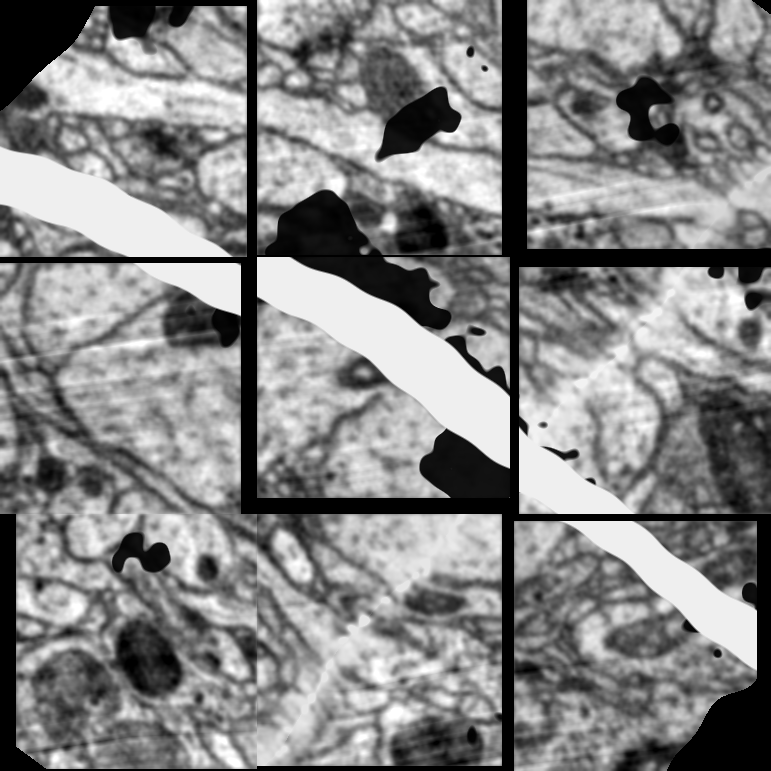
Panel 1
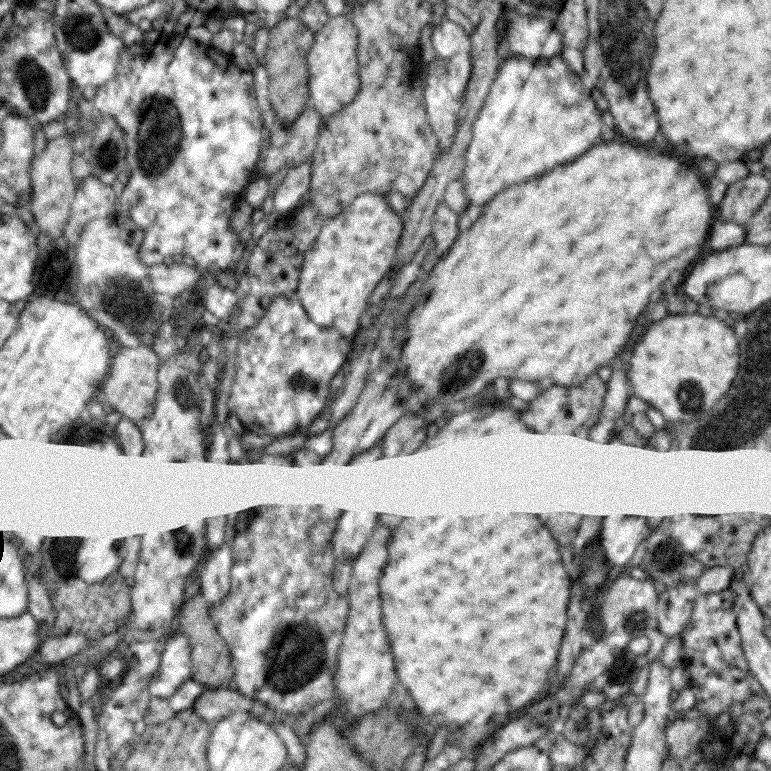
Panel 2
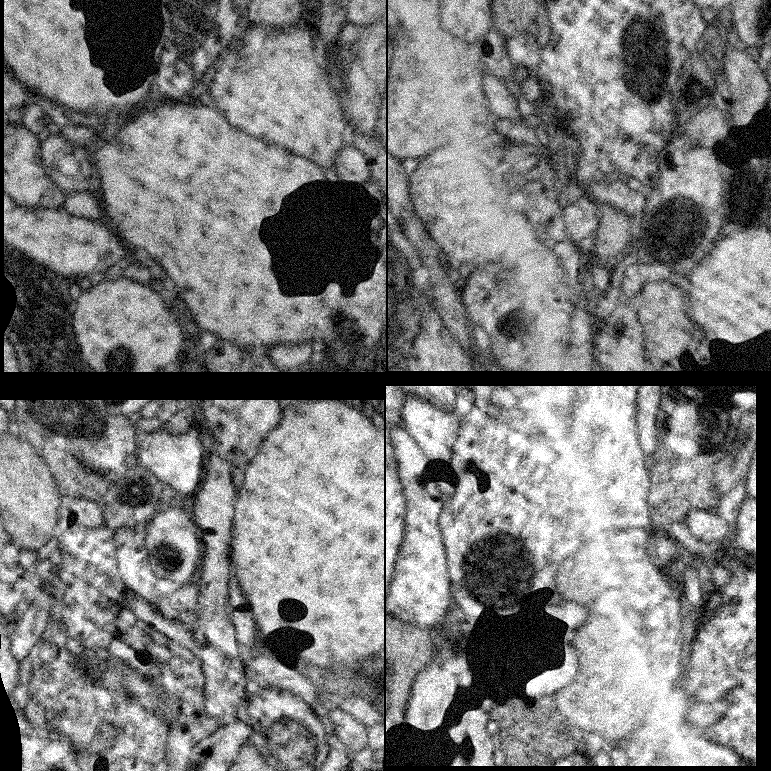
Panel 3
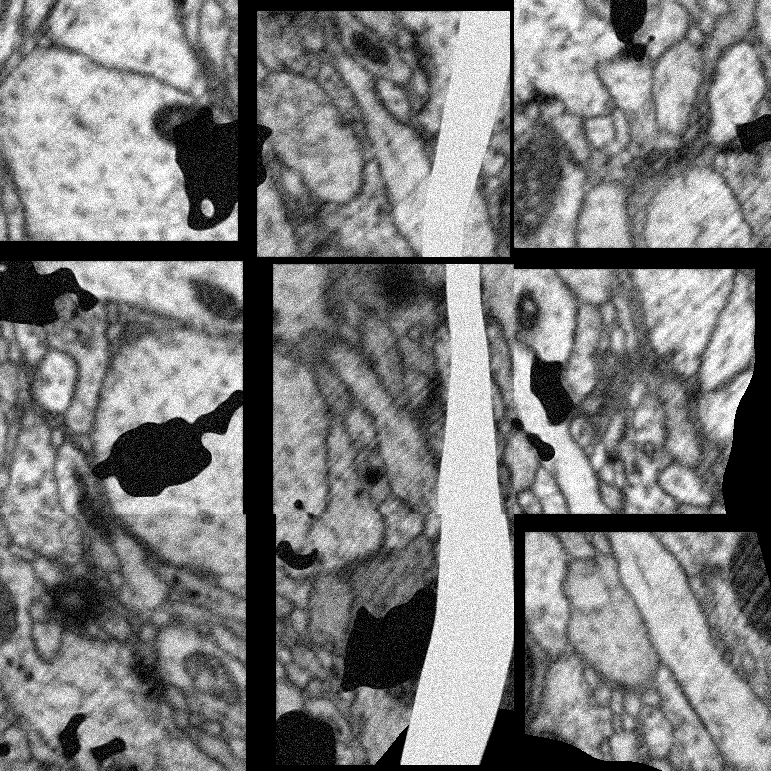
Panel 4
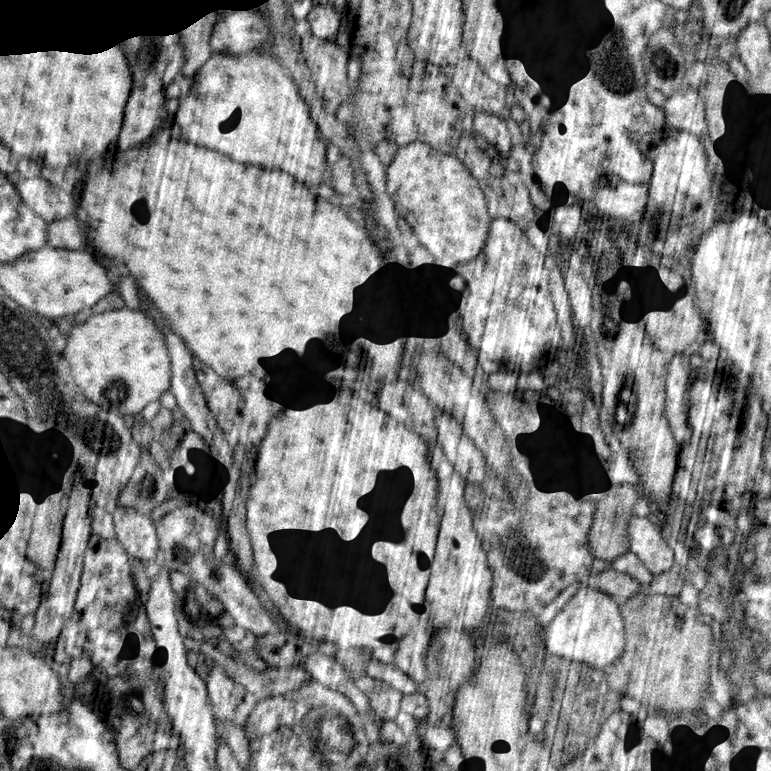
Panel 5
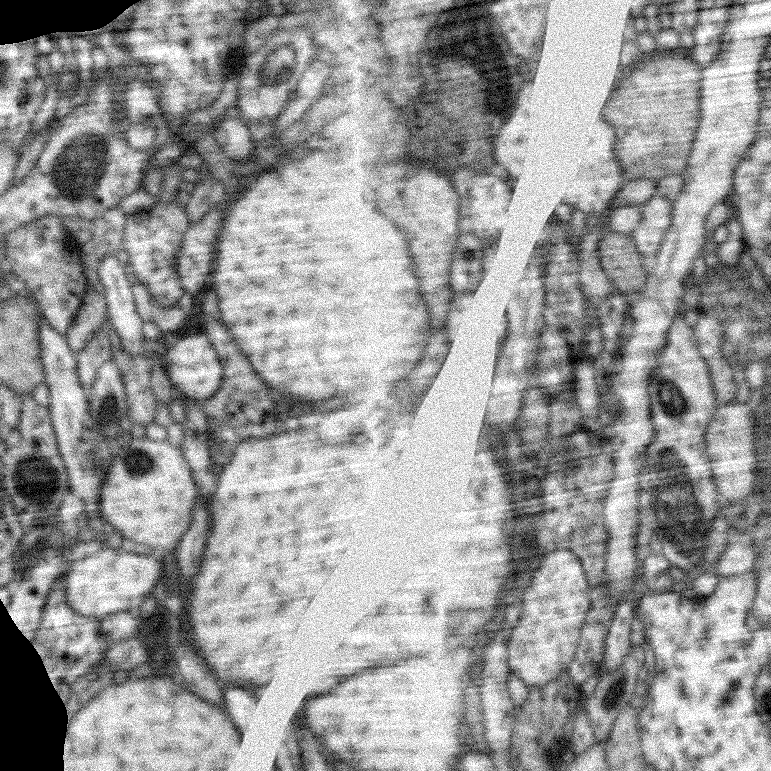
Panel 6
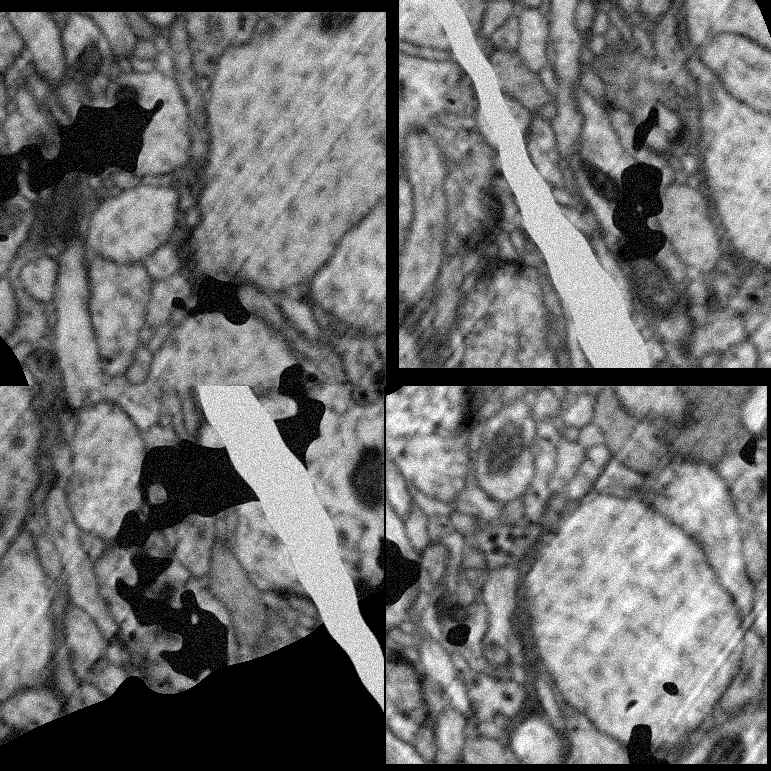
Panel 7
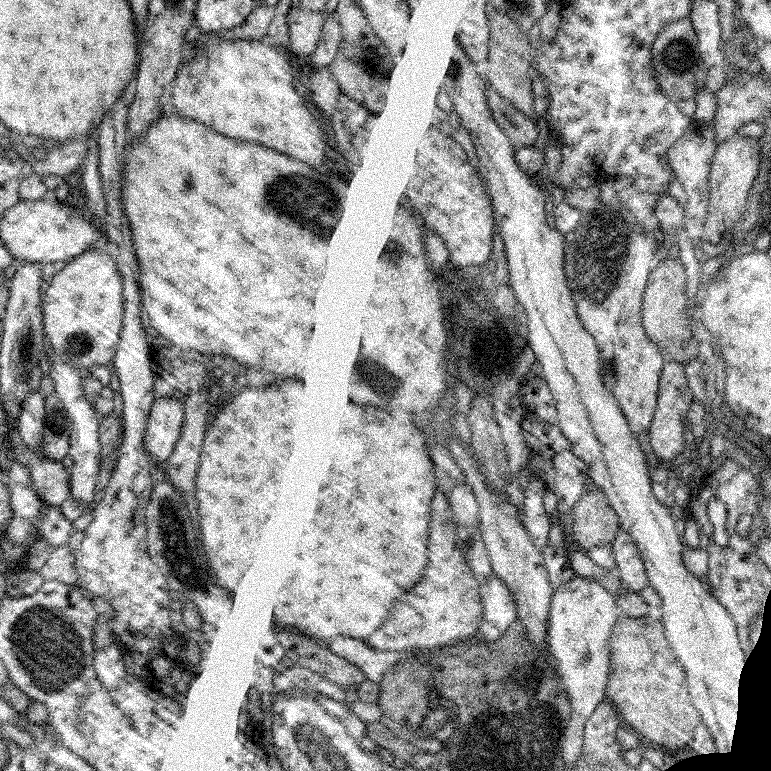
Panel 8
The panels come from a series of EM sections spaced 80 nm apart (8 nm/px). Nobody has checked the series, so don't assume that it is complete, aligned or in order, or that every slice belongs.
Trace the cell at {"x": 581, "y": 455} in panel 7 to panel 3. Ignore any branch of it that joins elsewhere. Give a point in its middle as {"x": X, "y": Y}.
{"x": 351, "y": 732}

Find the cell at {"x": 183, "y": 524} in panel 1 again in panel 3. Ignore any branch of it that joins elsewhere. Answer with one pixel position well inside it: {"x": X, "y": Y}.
{"x": 125, "y": 333}

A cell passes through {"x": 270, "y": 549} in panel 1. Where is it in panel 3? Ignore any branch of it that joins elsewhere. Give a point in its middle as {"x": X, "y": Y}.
{"x": 177, "y": 460}

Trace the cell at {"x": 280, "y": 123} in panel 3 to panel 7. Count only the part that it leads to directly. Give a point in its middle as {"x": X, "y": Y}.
{"x": 379, "y": 278}

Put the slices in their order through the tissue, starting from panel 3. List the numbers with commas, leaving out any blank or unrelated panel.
3, 2, 5, 7, 6, 4, 8, 1

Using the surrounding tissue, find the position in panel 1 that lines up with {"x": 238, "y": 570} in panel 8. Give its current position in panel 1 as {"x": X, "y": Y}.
{"x": 461, "y": 566}

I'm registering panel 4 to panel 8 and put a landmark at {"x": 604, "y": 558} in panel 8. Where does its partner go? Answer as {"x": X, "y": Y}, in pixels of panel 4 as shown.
{"x": 532, "y": 498}

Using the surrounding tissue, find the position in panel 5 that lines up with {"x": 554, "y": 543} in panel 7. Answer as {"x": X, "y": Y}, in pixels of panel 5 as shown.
{"x": 330, "y": 631}

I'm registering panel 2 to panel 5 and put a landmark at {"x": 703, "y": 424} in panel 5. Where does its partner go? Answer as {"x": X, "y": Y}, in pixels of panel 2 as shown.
{"x": 100, "y": 566}

